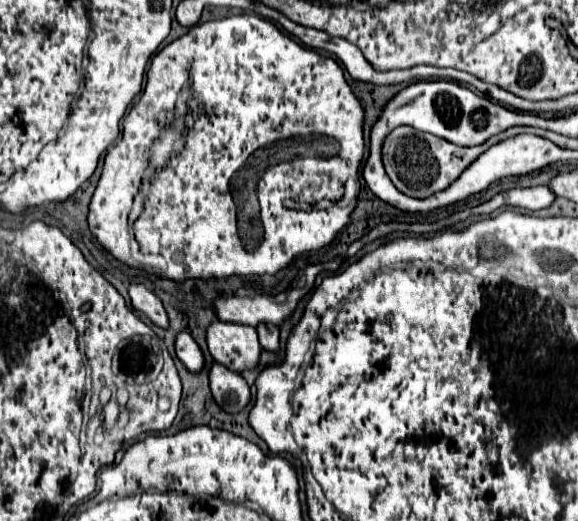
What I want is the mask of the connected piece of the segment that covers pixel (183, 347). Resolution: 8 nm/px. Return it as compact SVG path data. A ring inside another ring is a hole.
M185 331L177 333L175 337L175 351L177 351L177 357L179 361L193 373L201 371L203 369L203 353L201 349L197 347L197 343L193 341L193 337Z

